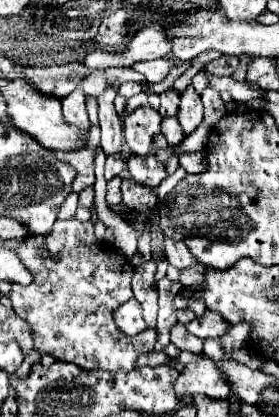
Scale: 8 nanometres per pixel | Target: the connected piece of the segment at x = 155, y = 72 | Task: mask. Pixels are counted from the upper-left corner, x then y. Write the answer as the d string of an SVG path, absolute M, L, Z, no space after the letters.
M160 58L160 60L154 60L154 62L136 62L132 68L140 74L144 74L148 78L148 82L160 82L172 68L174 64L168 60L168 58Z

